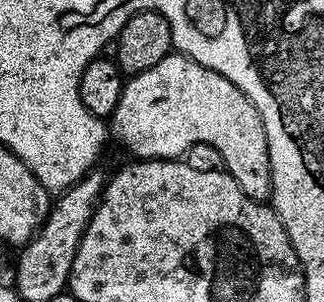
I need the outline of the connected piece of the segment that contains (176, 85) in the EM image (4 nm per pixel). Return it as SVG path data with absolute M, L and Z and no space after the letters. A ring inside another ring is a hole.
M171 53L164 57L164 61L160 61L160 65L152 65L152 69L148 69L139 75L131 75L123 82L122 92L118 98L116 109L108 116L108 131L118 143L123 143L128 150L134 154L139 160L148 159L178 159L185 153L189 147L194 147L197 143L203 143L206 147L211 147L220 158L223 159L225 170L240 185L240 189L248 197L259 201L266 201L272 195L272 173L270 172L270 158L268 157L268 137L264 133L264 121L260 117L260 113L252 105L252 101L246 94L240 90L232 81L228 81L228 77L224 77L220 73L216 73L212 69L208 69L204 65L200 65L196 61L192 61L187 55L181 53Z

